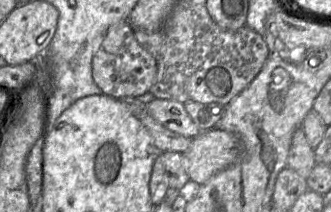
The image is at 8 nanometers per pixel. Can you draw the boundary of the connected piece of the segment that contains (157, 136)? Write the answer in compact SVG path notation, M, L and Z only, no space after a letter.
M148 112L134 115L138 118L154 140L155 146L160 152L172 151L184 153L191 145L193 138L187 138L173 132L156 121Z

